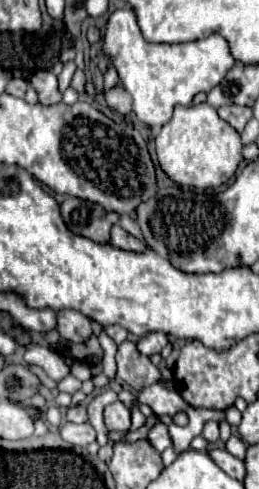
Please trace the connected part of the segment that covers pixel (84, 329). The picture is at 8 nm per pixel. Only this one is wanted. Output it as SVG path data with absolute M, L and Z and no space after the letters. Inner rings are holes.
M56 311L58 317L58 331L64 339L68 341L86 341L92 335L92 327L90 327L90 319L84 317L80 311Z

